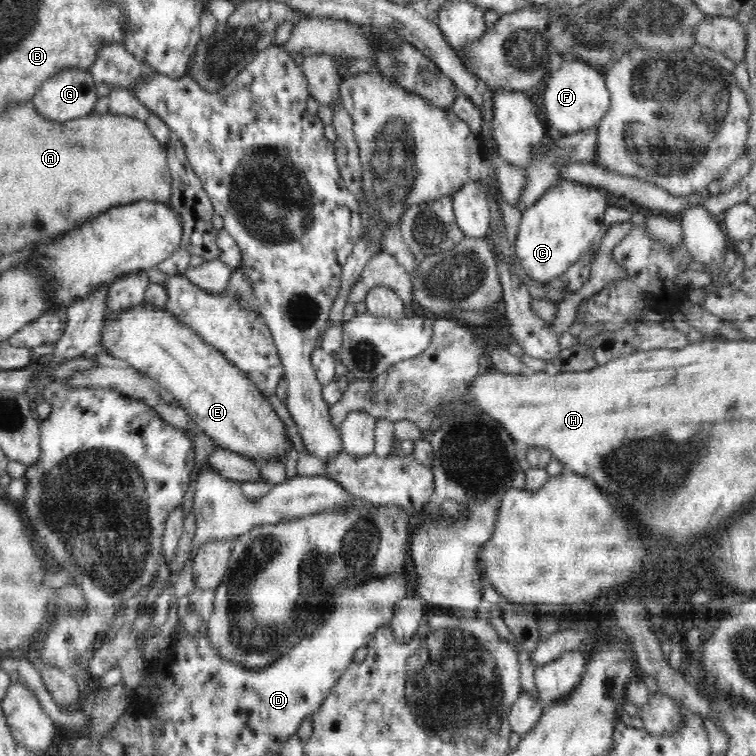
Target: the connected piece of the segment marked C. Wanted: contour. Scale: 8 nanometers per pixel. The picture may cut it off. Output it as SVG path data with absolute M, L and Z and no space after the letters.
M562 179L522 212L515 253L531 280L539 284L560 277L584 252L603 237L606 193Z

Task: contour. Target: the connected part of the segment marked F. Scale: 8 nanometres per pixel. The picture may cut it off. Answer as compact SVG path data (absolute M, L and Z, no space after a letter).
M566 58L560 68L550 75L550 80L546 82L544 90L544 114L548 118L547 126L552 126L566 134L582 132L587 128L598 125L600 119L605 116L610 108L610 92L605 84L604 72L598 71L593 65L585 63L578 58Z

